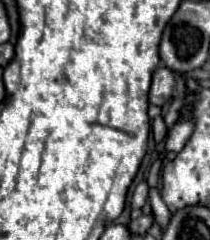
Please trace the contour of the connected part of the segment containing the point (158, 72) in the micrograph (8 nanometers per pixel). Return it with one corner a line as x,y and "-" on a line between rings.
167,67
155,69
151,89
149,89
149,103
163,107
171,99
173,83
175,83
175,75
171,69
167,69

